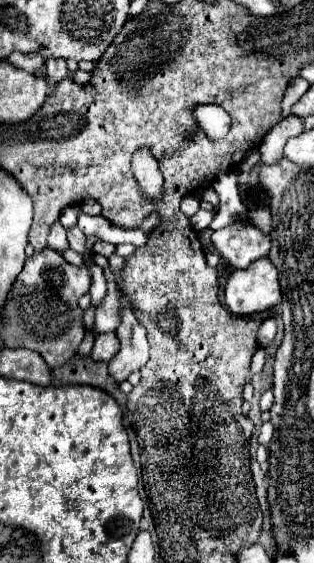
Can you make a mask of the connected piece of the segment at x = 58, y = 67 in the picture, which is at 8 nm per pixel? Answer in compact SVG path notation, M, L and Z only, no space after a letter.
M49 58L45 60L45 70L47 70L47 76L53 80L53 82L61 82L69 76L69 70L67 70L67 64L63 60L55 60L55 58Z

